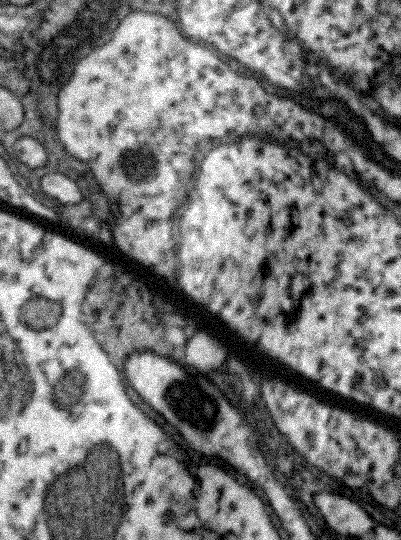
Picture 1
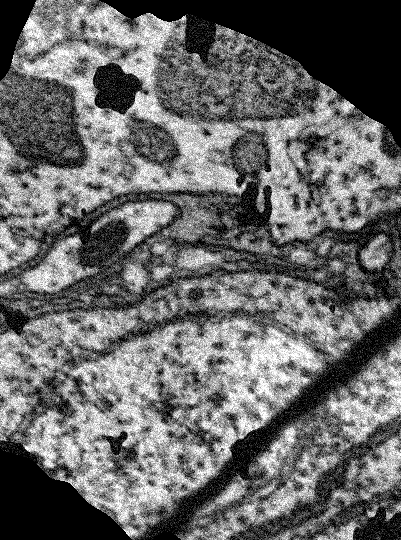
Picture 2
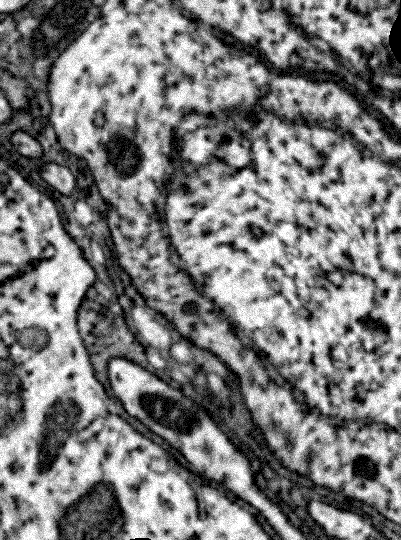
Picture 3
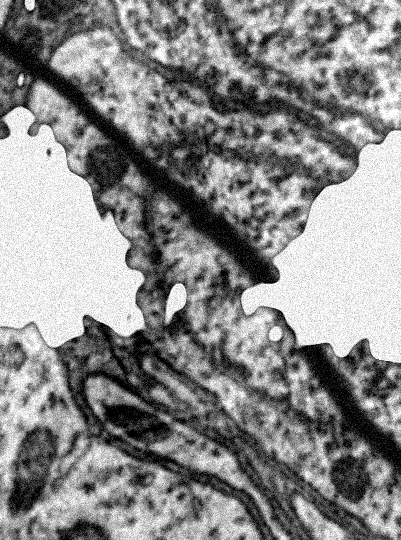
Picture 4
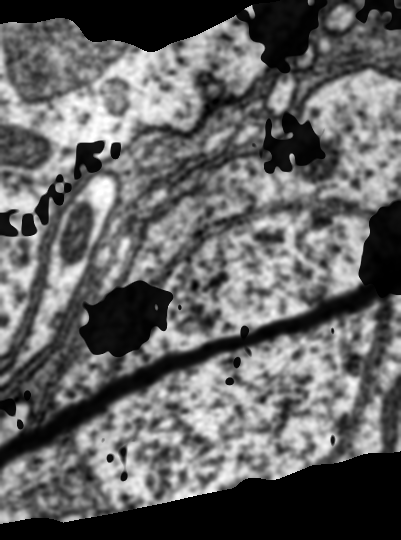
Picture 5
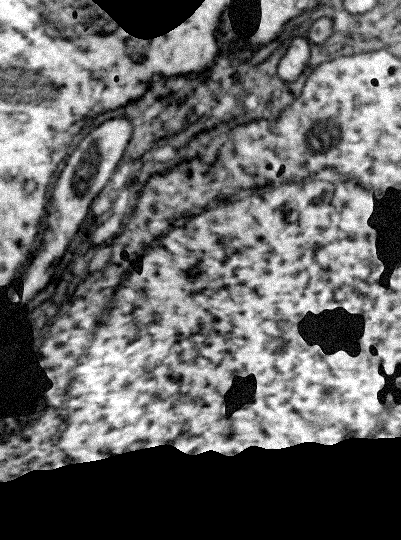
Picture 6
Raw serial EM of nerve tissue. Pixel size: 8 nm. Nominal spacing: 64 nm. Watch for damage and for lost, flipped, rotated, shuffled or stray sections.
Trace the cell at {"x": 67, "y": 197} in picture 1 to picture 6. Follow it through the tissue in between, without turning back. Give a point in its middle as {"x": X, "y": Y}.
{"x": 290, "y": 66}

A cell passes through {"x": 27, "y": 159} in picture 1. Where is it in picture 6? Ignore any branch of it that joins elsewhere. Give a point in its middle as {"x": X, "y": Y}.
{"x": 321, "y": 29}

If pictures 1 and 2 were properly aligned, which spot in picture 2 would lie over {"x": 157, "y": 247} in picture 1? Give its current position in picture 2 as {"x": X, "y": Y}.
{"x": 290, "y": 318}

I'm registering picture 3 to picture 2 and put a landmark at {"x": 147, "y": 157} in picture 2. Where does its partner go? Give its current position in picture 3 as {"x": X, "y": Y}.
{"x": 79, "y": 411}

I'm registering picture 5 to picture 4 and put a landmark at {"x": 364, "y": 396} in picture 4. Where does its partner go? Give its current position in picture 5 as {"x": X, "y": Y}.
{"x": 162, "y": 451}

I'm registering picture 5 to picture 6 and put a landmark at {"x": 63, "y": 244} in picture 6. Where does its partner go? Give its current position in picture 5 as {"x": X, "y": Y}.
{"x": 63, "y": 299}

